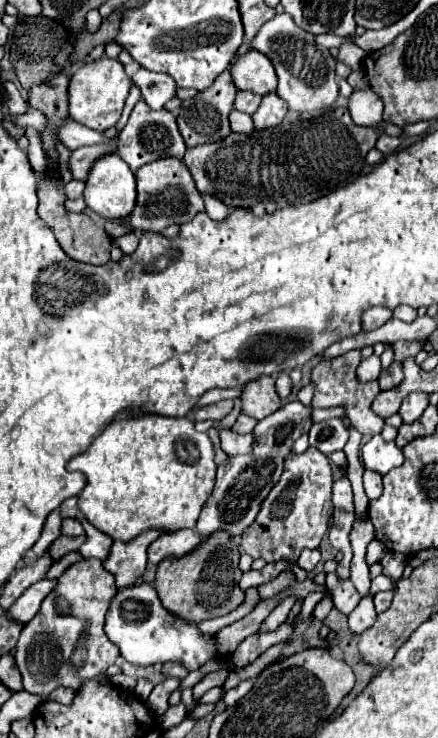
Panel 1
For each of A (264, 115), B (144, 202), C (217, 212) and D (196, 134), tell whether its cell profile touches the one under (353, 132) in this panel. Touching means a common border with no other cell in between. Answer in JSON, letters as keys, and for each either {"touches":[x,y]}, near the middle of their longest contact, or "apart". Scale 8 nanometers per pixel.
{"A":{"touches":[269,127]},"B":{"touches":[191,176]},"C":{"touches":[216,197]},"D":{"touches":[210,142]}}

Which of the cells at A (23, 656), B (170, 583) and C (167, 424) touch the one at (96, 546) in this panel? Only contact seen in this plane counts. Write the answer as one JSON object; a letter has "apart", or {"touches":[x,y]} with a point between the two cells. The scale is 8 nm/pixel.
{"A":{"touches":[93,557]},"B":"apart","C":{"touches":[97,528]}}

